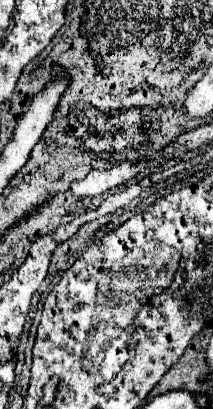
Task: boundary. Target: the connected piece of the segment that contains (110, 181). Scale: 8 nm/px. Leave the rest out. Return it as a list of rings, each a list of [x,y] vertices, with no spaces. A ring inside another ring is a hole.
[[[121,162],[109,170],[91,170],[83,180],[71,184],[71,192],[75,196],[101,196],[129,180],[133,174],[137,174],[137,170],[131,162]]]

